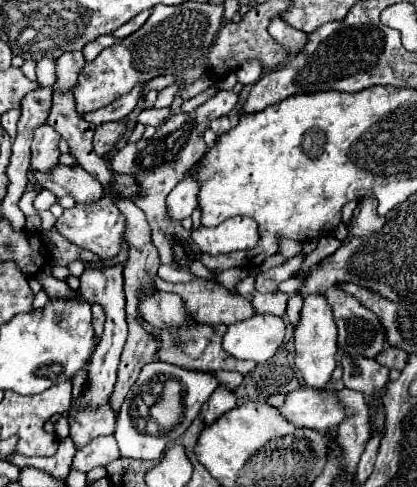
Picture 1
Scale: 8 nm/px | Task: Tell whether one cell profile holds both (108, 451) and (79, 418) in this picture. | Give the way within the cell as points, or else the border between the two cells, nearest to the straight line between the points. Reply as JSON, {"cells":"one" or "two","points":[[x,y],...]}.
{"cells":"two","points":[[77,449],[81,449],[96,437],[112,433]]}

